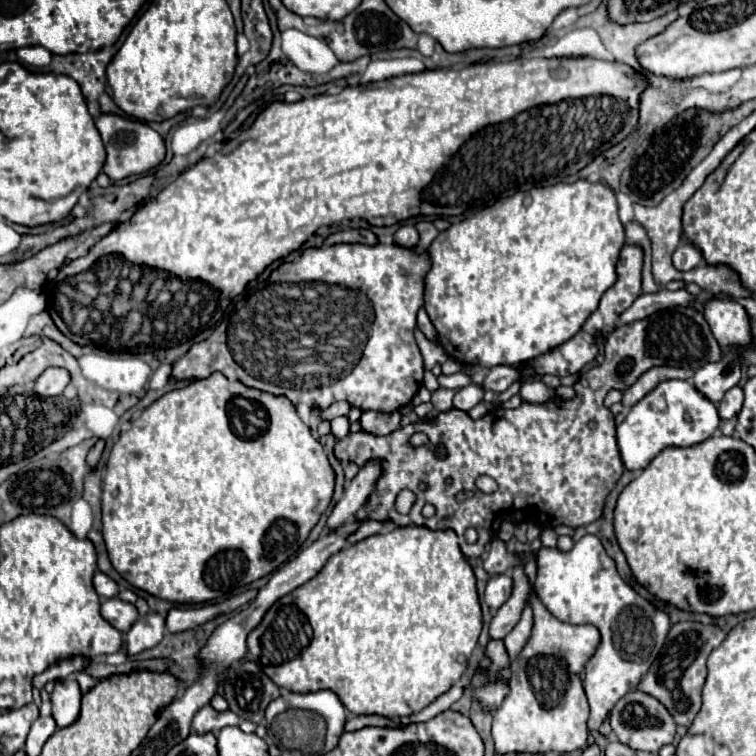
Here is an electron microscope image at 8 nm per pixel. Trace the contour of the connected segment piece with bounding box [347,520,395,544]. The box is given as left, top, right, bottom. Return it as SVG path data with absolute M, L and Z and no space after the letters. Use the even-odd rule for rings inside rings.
M367 520L367 522L361 522L361 526L353 532L353 534L349 534L347 536L347 542L351 544L355 544L355 542L359 542L359 540L363 540L363 538L369 538L369 536L373 536L373 534L387 534L387 532L391 532L395 526L391 526L391 522L373 522L373 520Z

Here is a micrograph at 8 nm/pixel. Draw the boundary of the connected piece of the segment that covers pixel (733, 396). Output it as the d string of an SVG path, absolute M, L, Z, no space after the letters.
M735 386L735 388L731 388L731 390L723 396L723 400L721 400L719 406L717 406L721 420L731 420L731 418L735 418L735 416L739 414L741 406L743 406L743 390L741 390L739 386Z

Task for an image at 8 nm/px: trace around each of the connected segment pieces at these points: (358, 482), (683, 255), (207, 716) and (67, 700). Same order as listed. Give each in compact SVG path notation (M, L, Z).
M369 462L367 466L363 466L359 470L359 474L345 486L343 498L337 502L337 506L329 514L327 524L325 524L325 532L343 526L343 522L349 522L355 516L355 512L365 504L367 496L371 494L379 474L381 474L379 462Z
M681 242L681 246L673 254L673 266L677 270L681 270L681 272L693 270L701 260L703 260L701 252L693 244L689 244L689 242Z
M205 706L193 718L193 732L195 734L207 734L207 732L217 734L221 728L237 726L237 724L239 724L239 716L235 712L231 712L231 710L215 712L211 706Z
M57 682L53 694L53 718L59 728L71 726L79 718L79 706L81 706L81 692L77 682Z

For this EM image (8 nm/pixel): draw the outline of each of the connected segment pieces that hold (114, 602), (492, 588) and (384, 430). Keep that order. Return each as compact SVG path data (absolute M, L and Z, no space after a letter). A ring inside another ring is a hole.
M119 598L103 600L103 604L101 604L101 616L113 628L117 628L121 634L125 634L131 628L131 622L135 622L135 618L139 618L137 608L133 604L129 604L129 602L119 600Z
M505 574L499 576L491 576L491 580L487 582L485 588L485 602L491 610L499 610L499 606L503 606L503 602L507 602L507 598L511 596L511 578Z
M365 412L361 416L361 430L367 430L369 434L391 434L399 428L401 414L383 414L383 412Z

